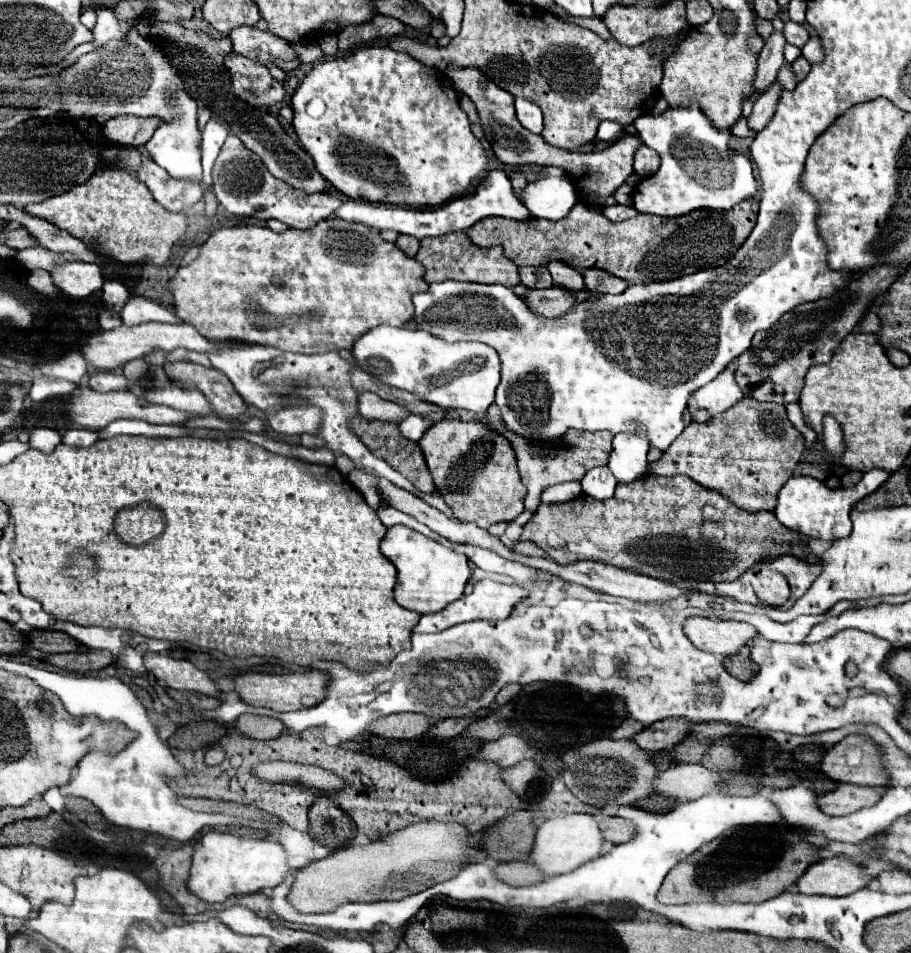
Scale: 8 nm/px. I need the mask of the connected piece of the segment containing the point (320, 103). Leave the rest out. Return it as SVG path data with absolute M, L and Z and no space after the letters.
M364 47L364 49L358 49L346 57L334 57L334 59L328 59L324 63L318 63L304 77L304 81L300 83L300 87L292 95L292 109L294 109L294 119L292 119L294 131L296 131L302 147L306 149L306 153L314 159L318 173L322 177L326 177L340 193L344 193L350 199L400 205L400 207L418 207L418 209L420 207L440 207L440 205L448 203L450 199L456 199L456 197L464 195L466 191L470 191L472 185L476 185L488 169L486 151L484 151L482 143L470 131L468 117L458 105L458 93L452 87L450 79L442 71L426 67L416 59L410 59L410 55L392 51L390 47Z

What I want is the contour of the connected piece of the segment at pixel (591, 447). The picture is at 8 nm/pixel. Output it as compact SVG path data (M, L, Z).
M482 417L480 423L488 425L492 431L500 433L502 437L506 437L512 443L512 449L518 457L518 471L522 477L524 487L528 489L526 497L524 497L524 505L530 511L536 511L540 505L540 495L546 487L558 485L558 483L566 483L566 481L580 481L588 469L598 467L598 465L606 465L610 459L610 449L612 449L612 439L614 435L608 431L600 431L600 433L582 433L582 431L566 431L566 435L562 439L554 441L530 441L526 437L520 437L518 433L510 431L502 419L498 421L490 421L488 417Z

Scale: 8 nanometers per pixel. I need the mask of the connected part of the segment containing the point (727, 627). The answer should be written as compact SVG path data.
M688 617L684 635L702 651L712 655L734 655L740 645L748 645L756 637L756 629L748 623L720 621L708 617Z

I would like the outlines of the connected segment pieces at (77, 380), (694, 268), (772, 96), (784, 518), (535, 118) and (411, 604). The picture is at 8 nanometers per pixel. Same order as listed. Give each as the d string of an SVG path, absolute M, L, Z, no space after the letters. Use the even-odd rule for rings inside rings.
M68 353L66 357L40 365L42 375L50 379L72 381L74 385L82 383L82 377L87 373L87 363L80 353Z
M740 201L730 211L714 211L712 213L710 209L696 209L692 213L686 213L686 215L680 215L674 219L638 213L634 219L620 221L620 223L612 223L598 209L578 203L570 211L568 217L564 217L562 221L556 221L556 223L546 221L546 219L536 219L536 217L530 217L526 221L488 217L488 219L480 219L476 225L466 229L466 235L480 247L502 245L506 257L518 261L518 267L544 265L552 259L562 259L562 261L570 263L574 269L578 269L580 273L584 273L588 267L598 267L612 275L618 275L620 279L624 279L628 283L638 283L638 281L668 281L668 279L698 273L698 271L704 271L710 267L720 267L728 259L734 257L734 253L742 247L742 243L752 233L754 225L756 225L756 213L754 213L750 201Z
M774 81L766 93L760 93L760 97L754 101L754 109L752 109L752 115L750 115L750 121L748 121L748 127L752 131L762 131L768 121L772 119L774 111L776 111L776 105L780 101L780 93L782 93L782 85L778 81Z
M870 469L862 475L862 479L850 487L850 489L828 489L822 481L814 479L814 477L802 477L802 475L794 475L780 491L778 495L778 505L774 509L778 521L784 527L790 527L806 537L812 539L842 539L850 535L852 523L850 521L850 511L852 507L864 499L866 495L874 493L874 489L878 489L884 481L888 479L888 473L884 469Z
M516 97L516 117L532 133L542 133L542 111L524 97Z
M392 525L386 531L380 549L394 563L398 571L398 585L394 591L398 605L424 615L424 613L442 611L446 605L462 597L464 587L470 579L466 555L456 553L440 545L438 541L424 537L422 533L408 529L404 525Z

